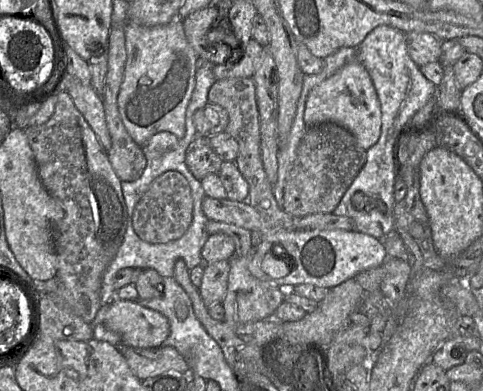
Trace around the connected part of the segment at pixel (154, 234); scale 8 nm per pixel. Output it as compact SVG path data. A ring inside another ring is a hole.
M169 170L156 177L142 193L132 213L132 225L137 235L152 244L164 244L179 239L192 220L192 197L186 178Z

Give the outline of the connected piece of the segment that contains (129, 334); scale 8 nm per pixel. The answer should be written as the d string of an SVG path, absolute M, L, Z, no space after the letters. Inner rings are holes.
M114 299L100 308L93 327L99 323L103 323L107 329L118 334L121 342L133 348L160 347L170 333L169 321L164 315L137 302L121 299Z

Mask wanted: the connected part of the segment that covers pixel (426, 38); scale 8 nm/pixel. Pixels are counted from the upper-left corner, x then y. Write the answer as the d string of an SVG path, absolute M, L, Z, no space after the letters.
M427 32L406 33L406 44L411 59L419 67L440 61L442 40Z

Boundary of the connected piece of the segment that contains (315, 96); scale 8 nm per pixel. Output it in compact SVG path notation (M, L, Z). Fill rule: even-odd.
M353 61L313 87L306 99L304 121L307 127L326 122L339 124L355 137L365 151L375 145L381 135L381 105L365 67L359 61Z

